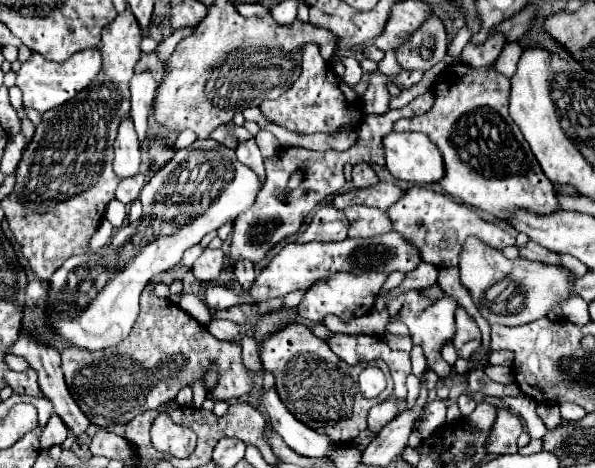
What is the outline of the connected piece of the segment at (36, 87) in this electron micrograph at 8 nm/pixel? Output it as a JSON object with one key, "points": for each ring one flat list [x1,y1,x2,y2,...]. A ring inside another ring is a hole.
{"points":[[96,47,78,51,64,63,52,63,44,59,42,55,32,53,32,57,26,63,22,63,22,67,16,73,16,87,20,87,24,95,24,107,32,107,38,113,46,113,48,109,60,107,62,103,72,99,76,93,80,93,84,87,88,87,90,81,98,75,100,67,102,67,102,59]]}

